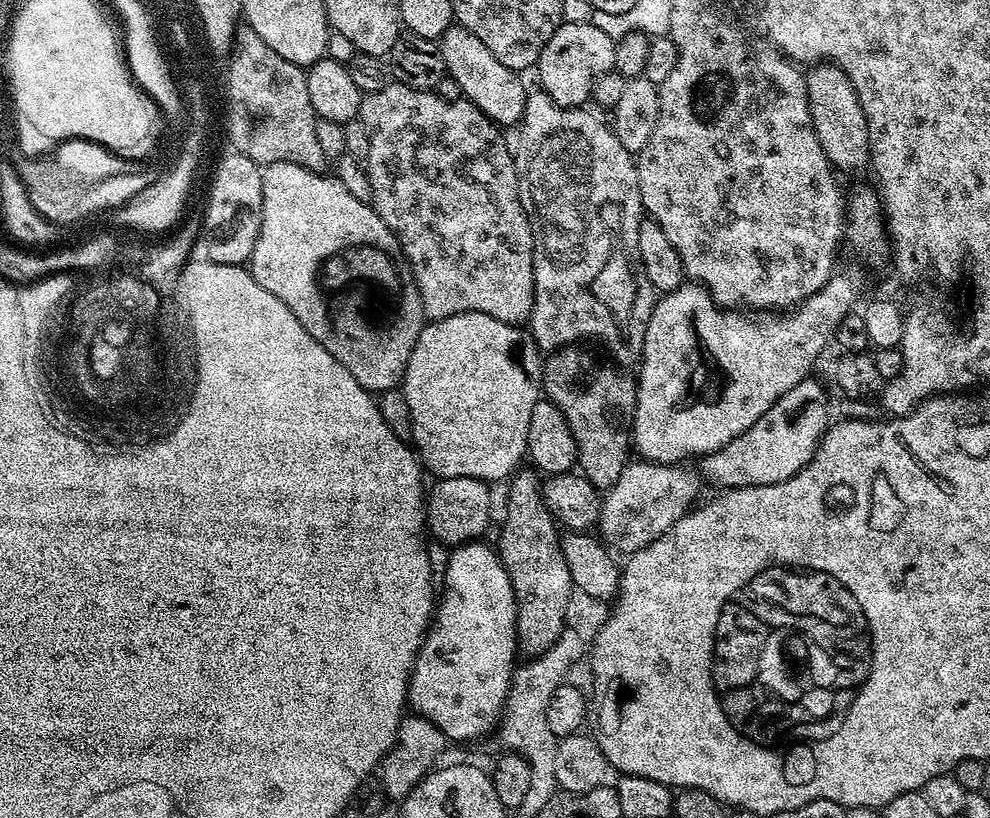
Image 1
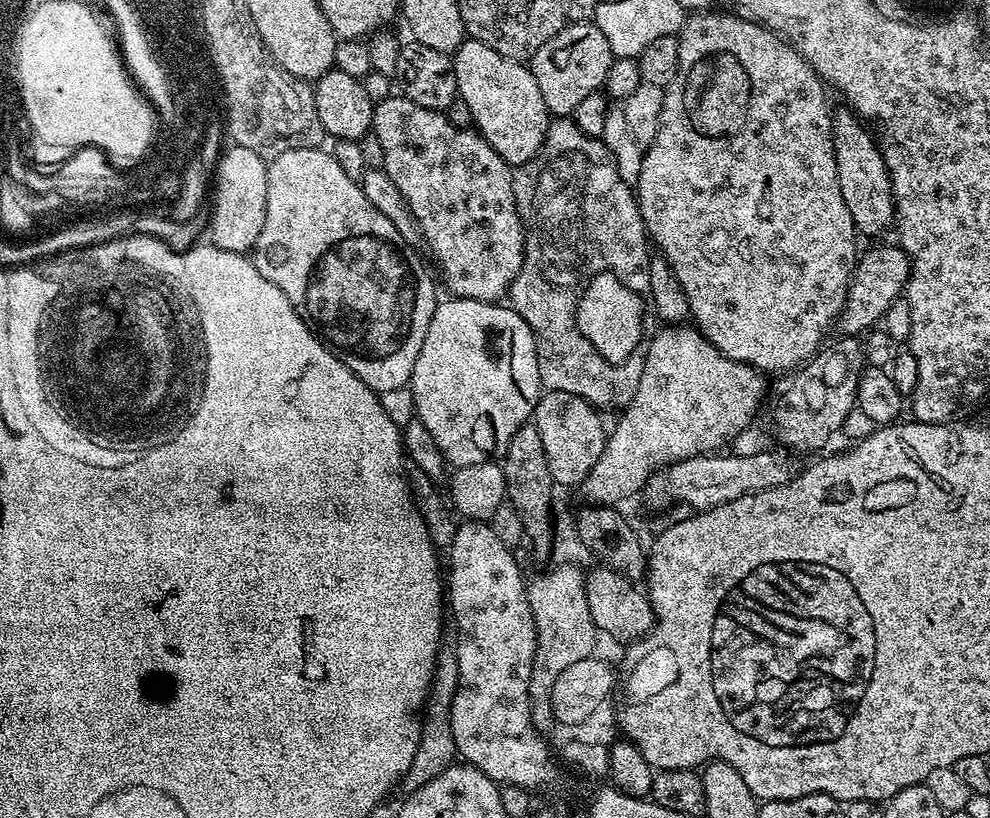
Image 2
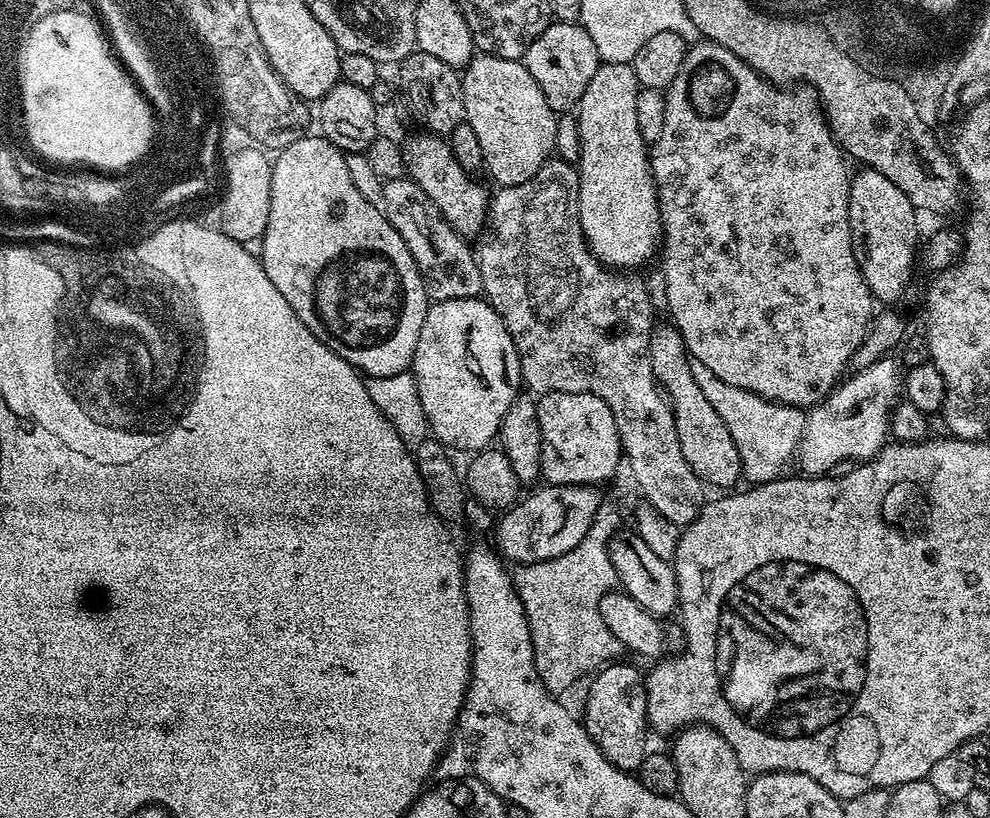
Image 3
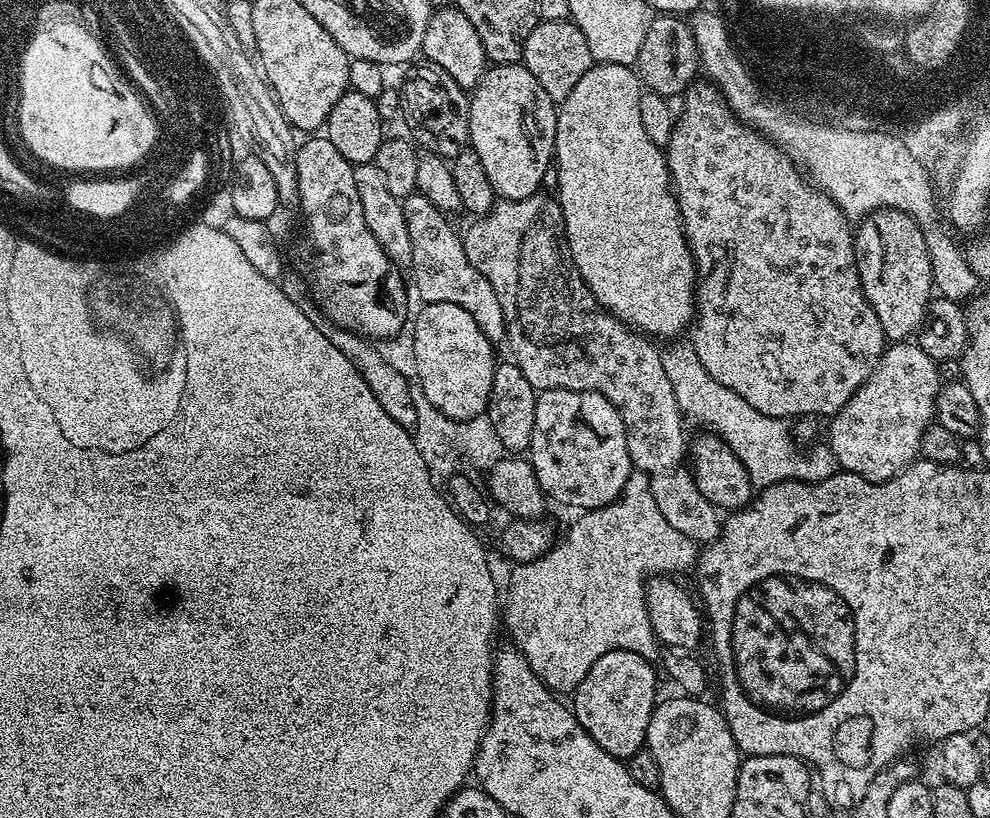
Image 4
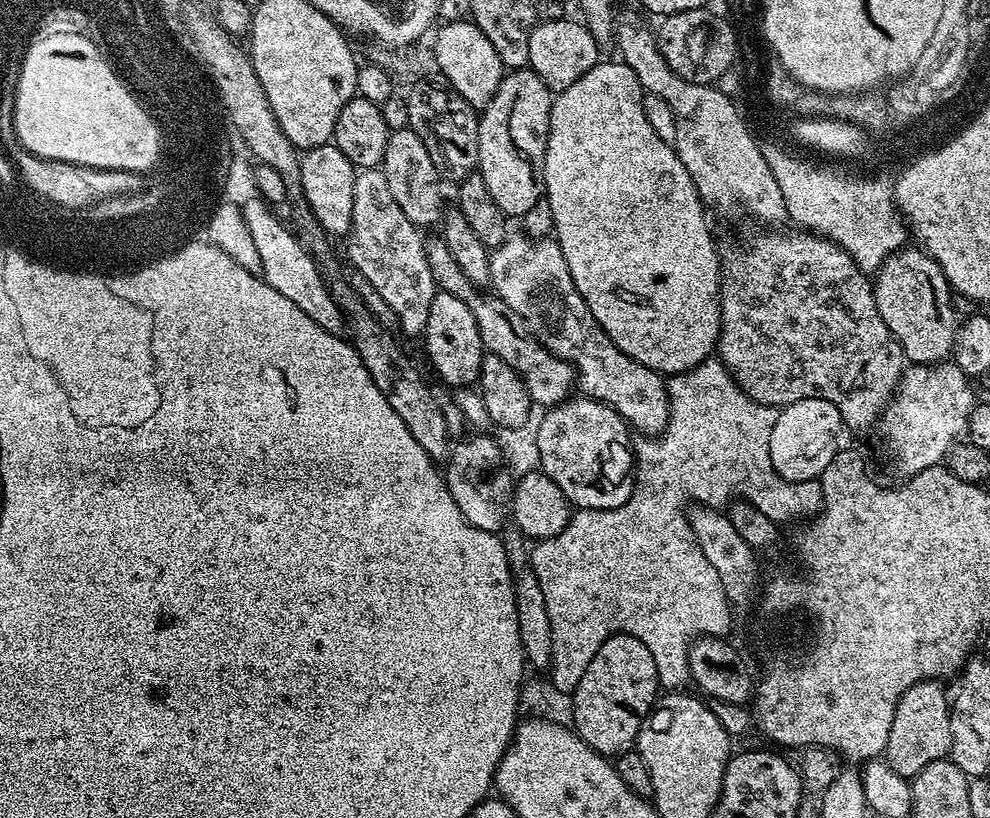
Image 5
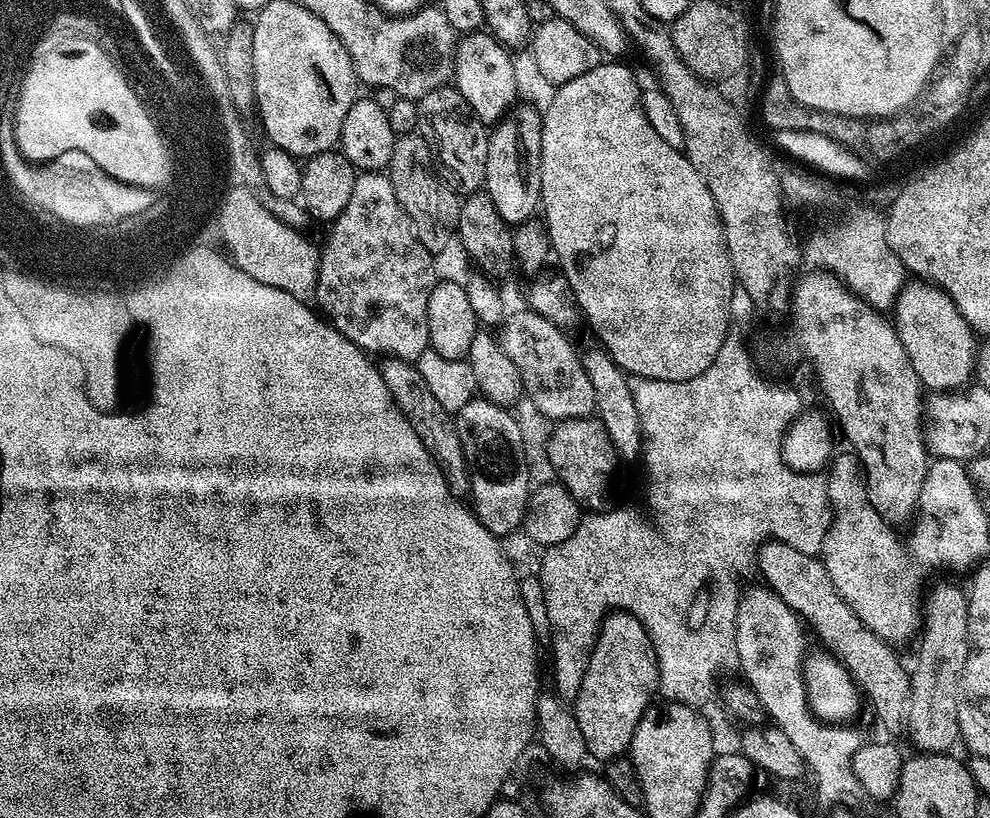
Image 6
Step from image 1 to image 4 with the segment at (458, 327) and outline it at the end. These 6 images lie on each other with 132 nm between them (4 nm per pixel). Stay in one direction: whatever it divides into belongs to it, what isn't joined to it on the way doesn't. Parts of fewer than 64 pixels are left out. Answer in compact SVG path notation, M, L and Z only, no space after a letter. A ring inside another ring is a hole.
M454 302L424 304L421 309L414 316L414 341L418 376L426 396L448 419L465 421L485 415L498 363L498 357L492 353L493 341L488 340L486 334L482 334L478 322L474 322L474 318L470 318L462 306L454 306Z

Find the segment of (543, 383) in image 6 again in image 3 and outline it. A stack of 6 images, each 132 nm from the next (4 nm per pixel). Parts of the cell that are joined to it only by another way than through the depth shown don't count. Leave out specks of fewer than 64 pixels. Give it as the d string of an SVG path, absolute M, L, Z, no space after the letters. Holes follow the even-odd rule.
M407 175L384 181L384 193L380 199L384 217L402 234L406 250L414 254L414 262L424 279L424 289L429 301L471 300L484 291L480 264L471 244L459 236L441 216L438 209L426 198L426 190Z

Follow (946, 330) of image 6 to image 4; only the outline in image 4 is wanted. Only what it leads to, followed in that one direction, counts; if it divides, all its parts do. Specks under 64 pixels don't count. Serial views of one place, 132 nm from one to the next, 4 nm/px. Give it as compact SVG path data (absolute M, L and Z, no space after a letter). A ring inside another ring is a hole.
M879 208L859 221L854 232L856 245L856 265L862 282L864 297L870 302L874 314L878 314L878 322L882 322L885 337L892 342L904 342L911 334L919 333L920 325L934 296L932 279L932 259L926 250L926 238L920 229L920 223L910 214L899 212L893 208Z

